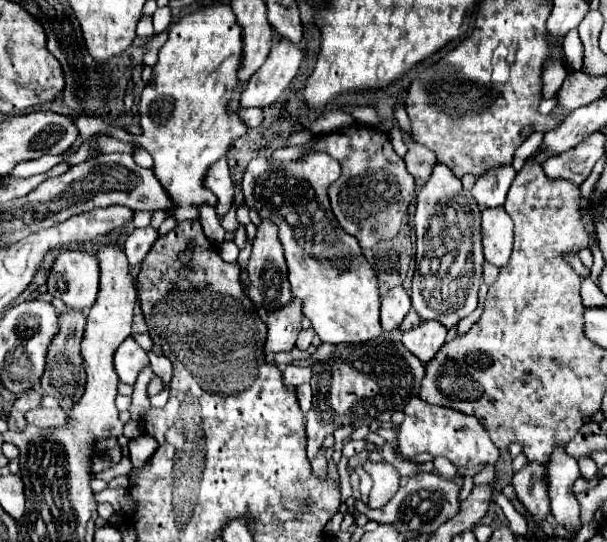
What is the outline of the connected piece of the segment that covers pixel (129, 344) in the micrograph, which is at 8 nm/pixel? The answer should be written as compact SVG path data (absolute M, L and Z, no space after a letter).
M128 336L114 354L114 366L120 382L126 382L128 386L136 382L140 370L148 366L148 362L142 362L142 358L148 358L148 354L136 344L134 336Z

